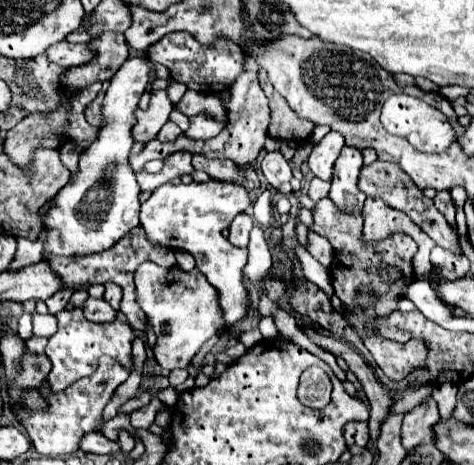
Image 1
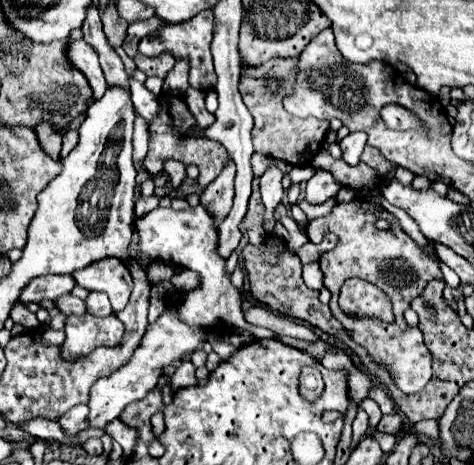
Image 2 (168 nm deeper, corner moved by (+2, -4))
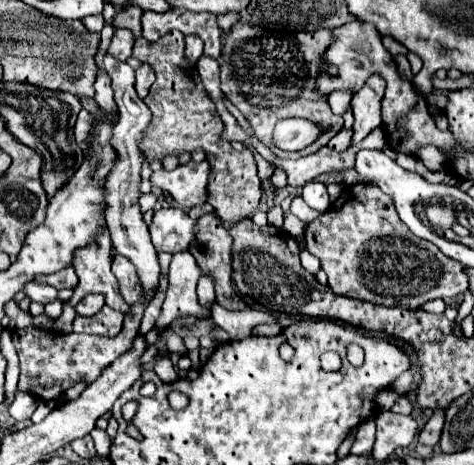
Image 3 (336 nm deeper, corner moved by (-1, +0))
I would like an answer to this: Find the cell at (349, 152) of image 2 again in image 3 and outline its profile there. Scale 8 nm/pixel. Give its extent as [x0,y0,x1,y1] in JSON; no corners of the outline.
[351,75,385,143]

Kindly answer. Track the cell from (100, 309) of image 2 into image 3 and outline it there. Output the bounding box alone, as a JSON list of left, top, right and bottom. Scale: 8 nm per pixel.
[75,293,105,317]

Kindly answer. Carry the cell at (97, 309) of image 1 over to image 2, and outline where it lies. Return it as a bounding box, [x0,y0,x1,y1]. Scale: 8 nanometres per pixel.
[56,295,88,317]

